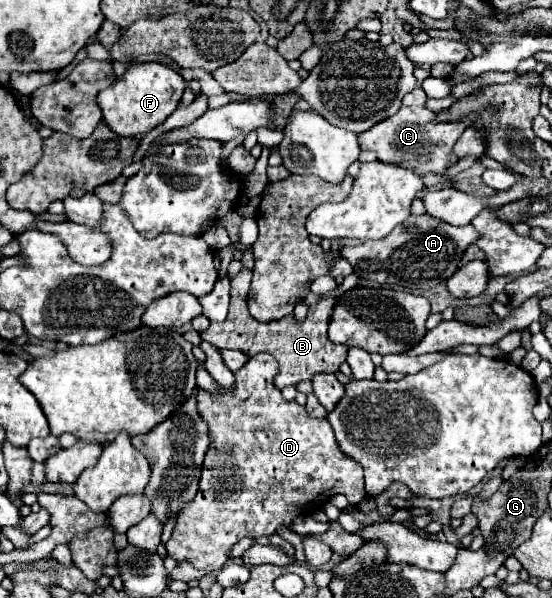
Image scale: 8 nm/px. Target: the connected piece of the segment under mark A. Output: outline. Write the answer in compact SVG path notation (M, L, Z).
M410 215L400 227L396 227L384 239L364 241L354 247L342 247L340 255L352 263L354 273L360 279L426 289L436 283L446 283L446 279L450 279L450 275L454 275L460 269L460 261L468 245L476 243L478 239L480 233L472 225L454 227L430 215Z

